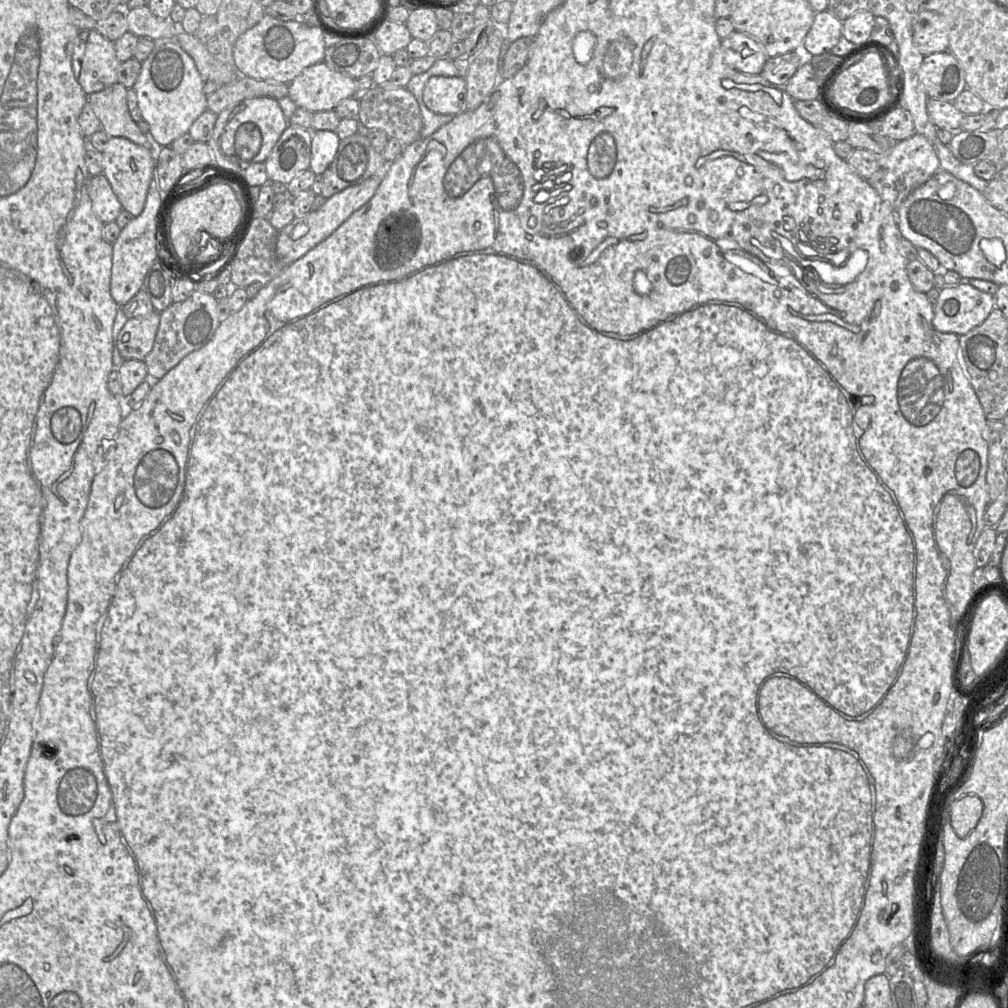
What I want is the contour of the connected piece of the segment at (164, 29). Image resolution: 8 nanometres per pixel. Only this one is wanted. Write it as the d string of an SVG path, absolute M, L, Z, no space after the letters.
M149 6L134 8L127 12L128 32L138 37L147 37L154 41L159 39L174 39L179 32L179 25L170 18L156 17Z

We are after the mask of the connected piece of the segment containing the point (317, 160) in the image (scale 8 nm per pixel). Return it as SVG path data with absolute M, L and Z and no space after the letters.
M335 131L312 132L310 170L321 175L333 161L340 139Z

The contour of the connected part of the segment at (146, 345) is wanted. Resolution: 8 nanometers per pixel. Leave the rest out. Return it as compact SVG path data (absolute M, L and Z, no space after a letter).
M160 313L129 318L116 339L116 348L125 360L144 361L151 351L159 327Z

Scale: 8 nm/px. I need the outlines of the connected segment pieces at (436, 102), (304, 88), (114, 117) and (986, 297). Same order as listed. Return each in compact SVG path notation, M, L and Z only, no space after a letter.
M432 76L428 79L423 101L435 113L457 116L466 111L466 82L460 76Z
M324 62L305 68L288 86L288 97L297 108L304 108L312 113L334 110L342 100L357 96L356 80L331 69Z
M114 83L105 89L88 95L94 113L104 130L110 137L123 137L132 142L155 150L149 135L143 134L132 119L127 105L127 88Z
M965 280L946 285L934 305L933 326L940 332L962 336L983 323L995 306L993 295Z

